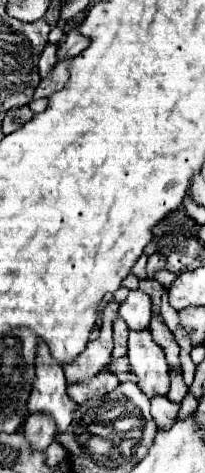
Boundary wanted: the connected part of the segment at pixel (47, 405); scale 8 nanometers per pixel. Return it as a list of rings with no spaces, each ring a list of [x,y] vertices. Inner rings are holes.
[[[45,343],[37,345],[35,357],[35,379],[31,383],[29,395],[29,413],[45,411],[51,413],[57,429],[67,431],[77,403],[73,403],[65,391],[65,375],[61,365],[51,357]]]

